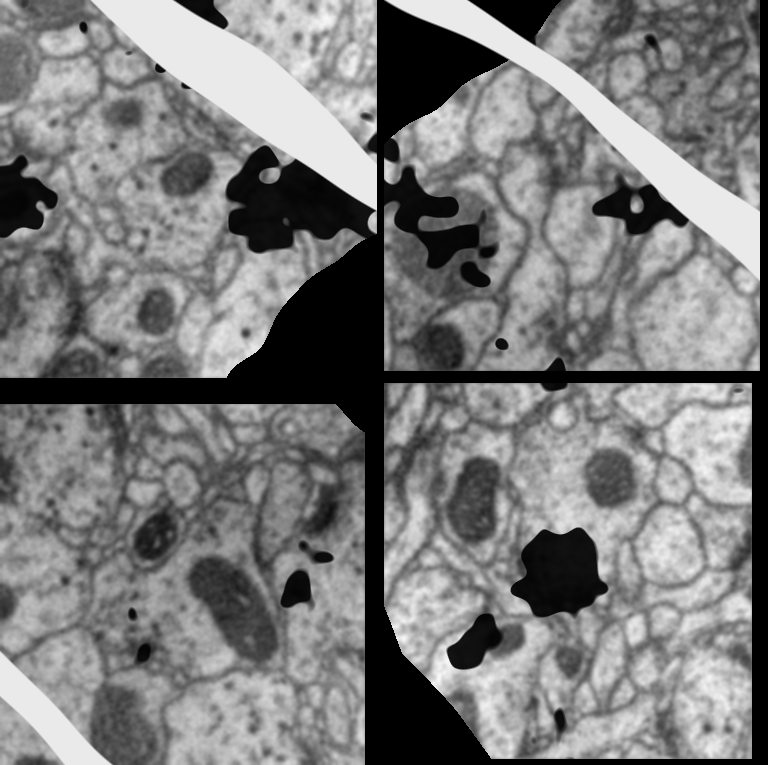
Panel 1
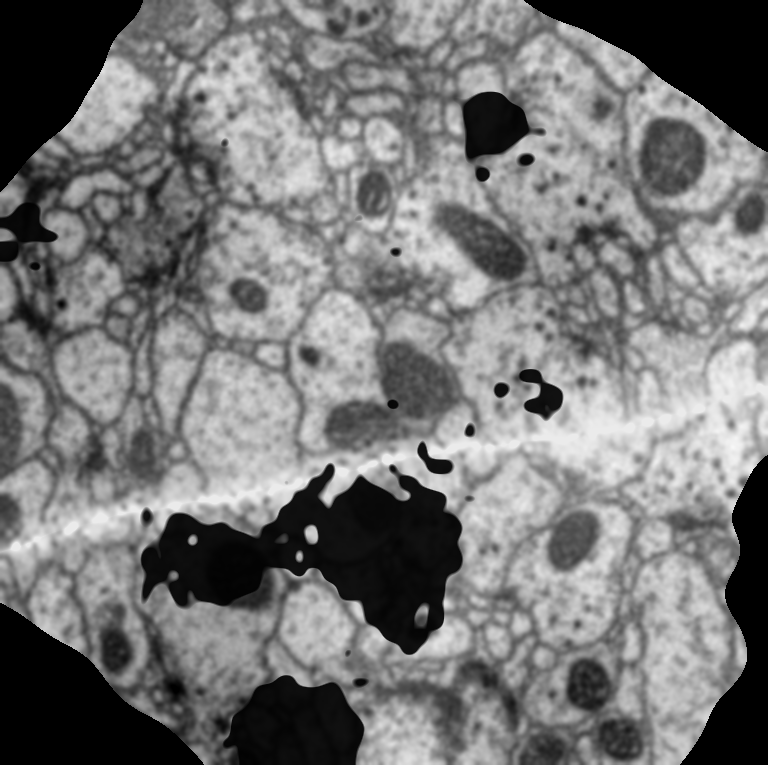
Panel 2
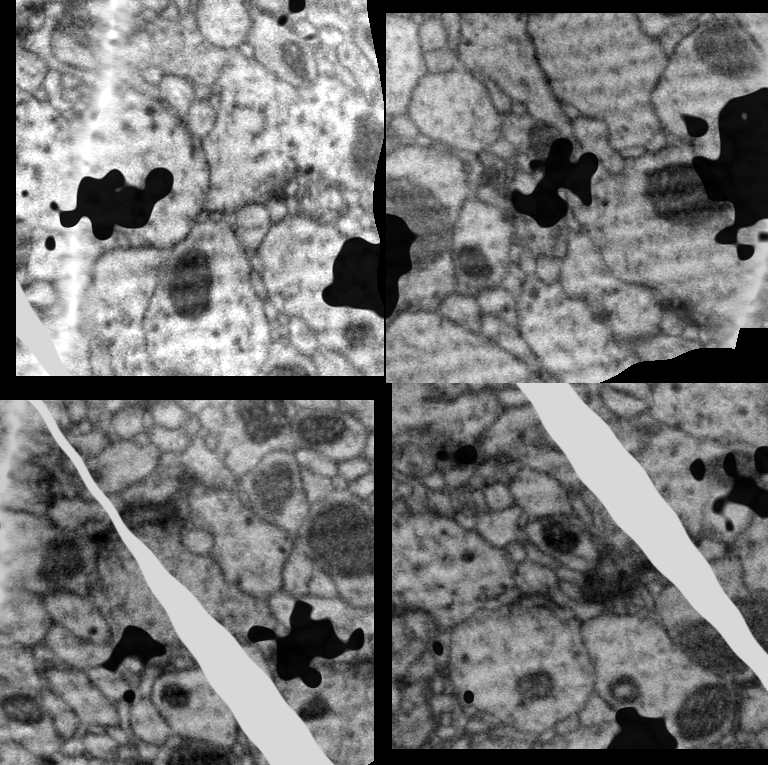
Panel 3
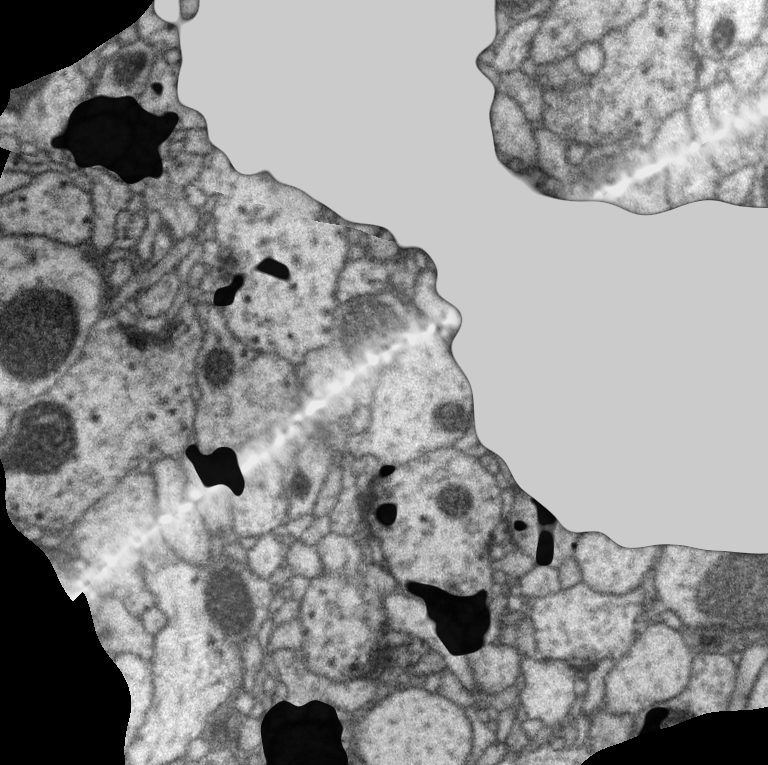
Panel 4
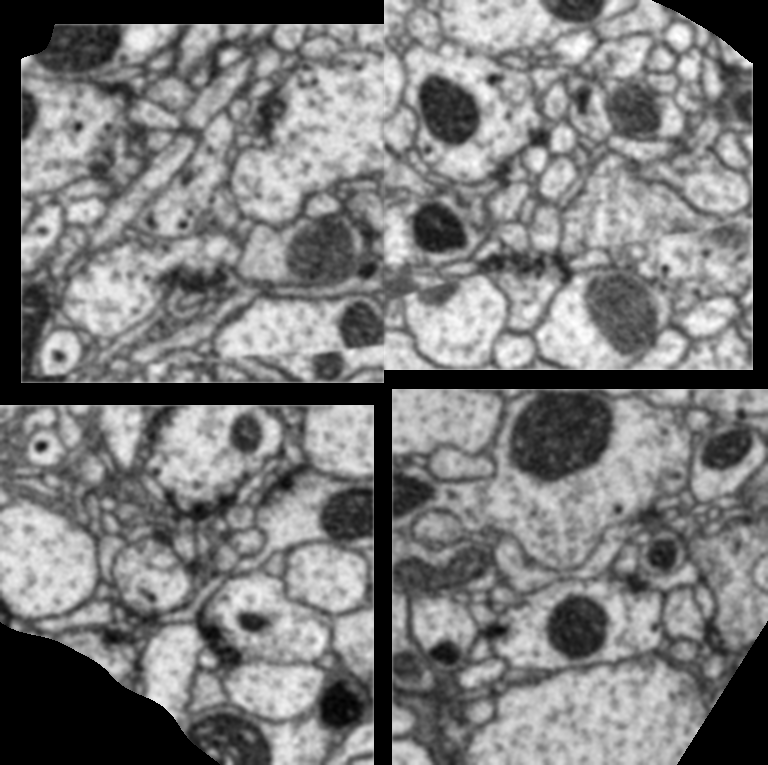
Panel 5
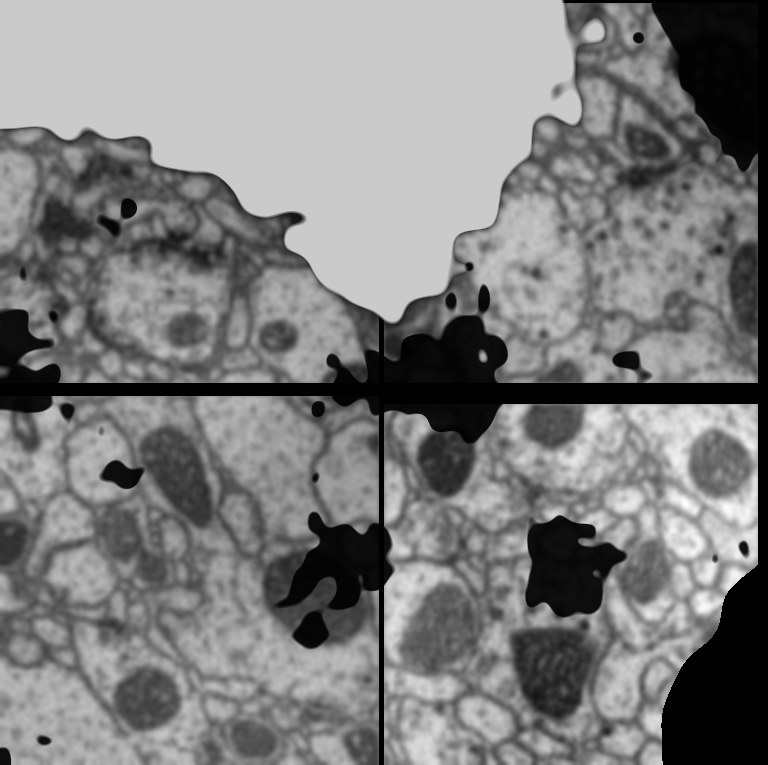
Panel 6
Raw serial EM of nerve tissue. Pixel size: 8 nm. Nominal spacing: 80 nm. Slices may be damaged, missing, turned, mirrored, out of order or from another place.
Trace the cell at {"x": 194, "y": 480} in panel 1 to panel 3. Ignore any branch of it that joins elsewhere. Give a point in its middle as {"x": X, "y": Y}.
{"x": 539, "y": 495}

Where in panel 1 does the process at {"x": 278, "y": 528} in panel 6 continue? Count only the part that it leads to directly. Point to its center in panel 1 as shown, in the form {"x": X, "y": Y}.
{"x": 692, "y": 330}

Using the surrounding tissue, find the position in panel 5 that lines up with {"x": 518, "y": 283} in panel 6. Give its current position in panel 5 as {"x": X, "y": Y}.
{"x": 372, "y": 127}

